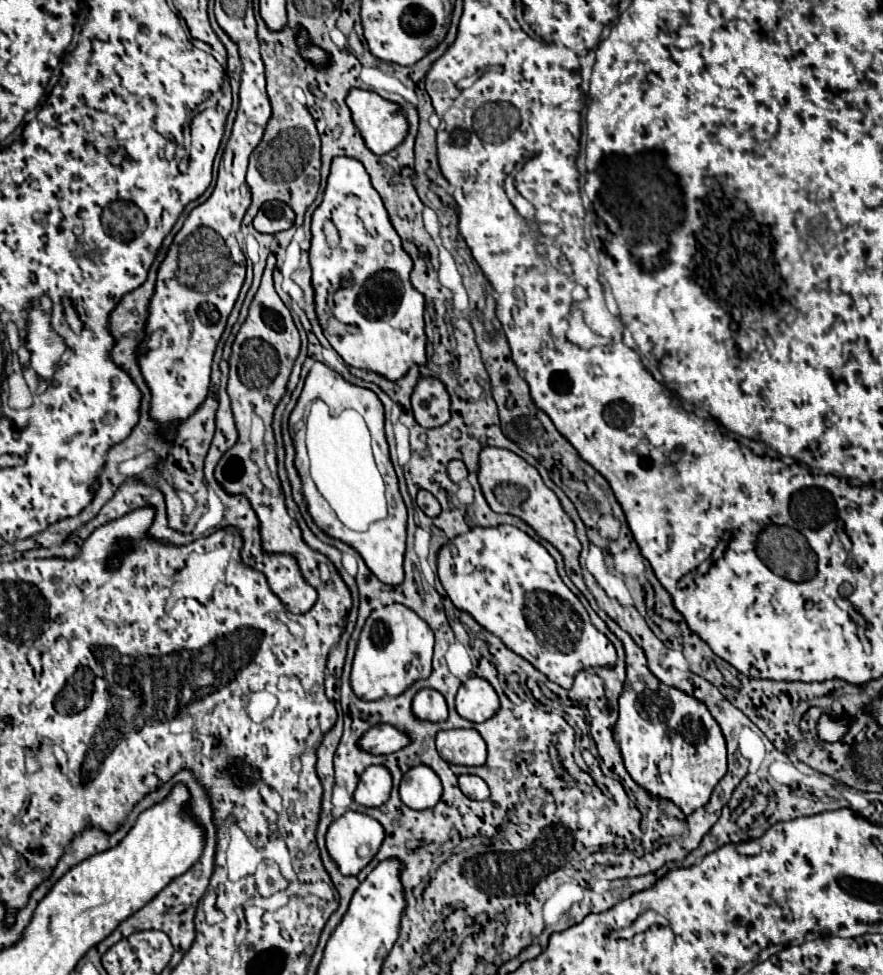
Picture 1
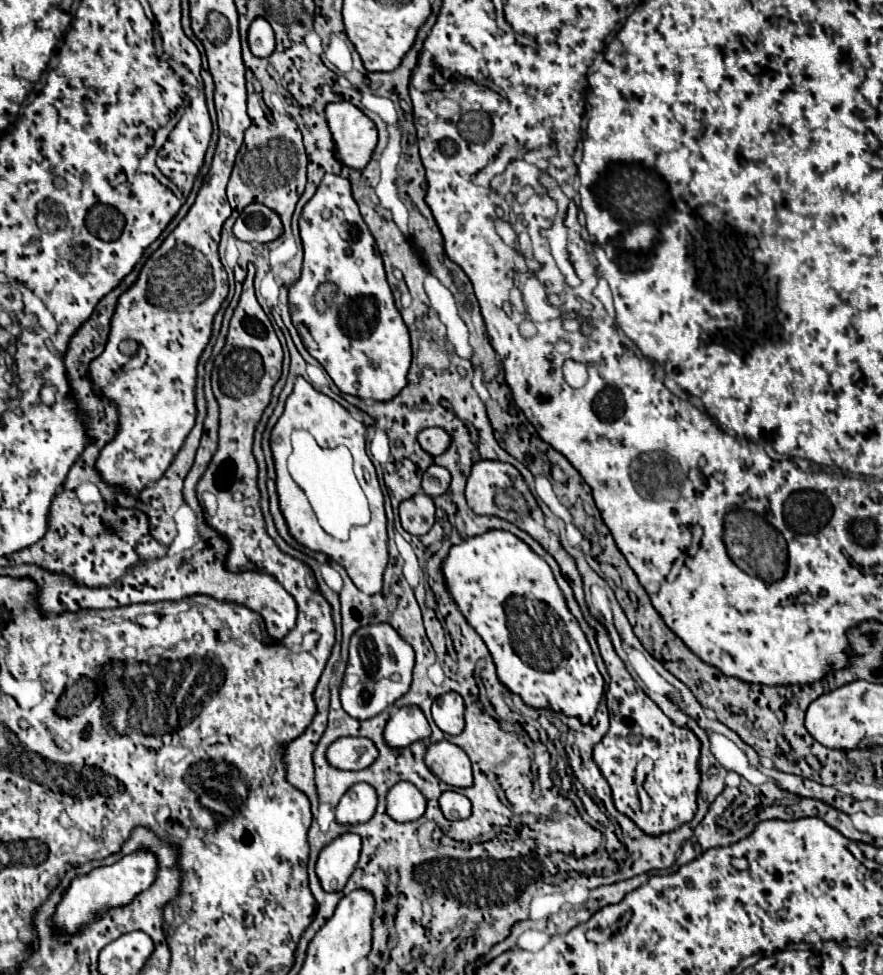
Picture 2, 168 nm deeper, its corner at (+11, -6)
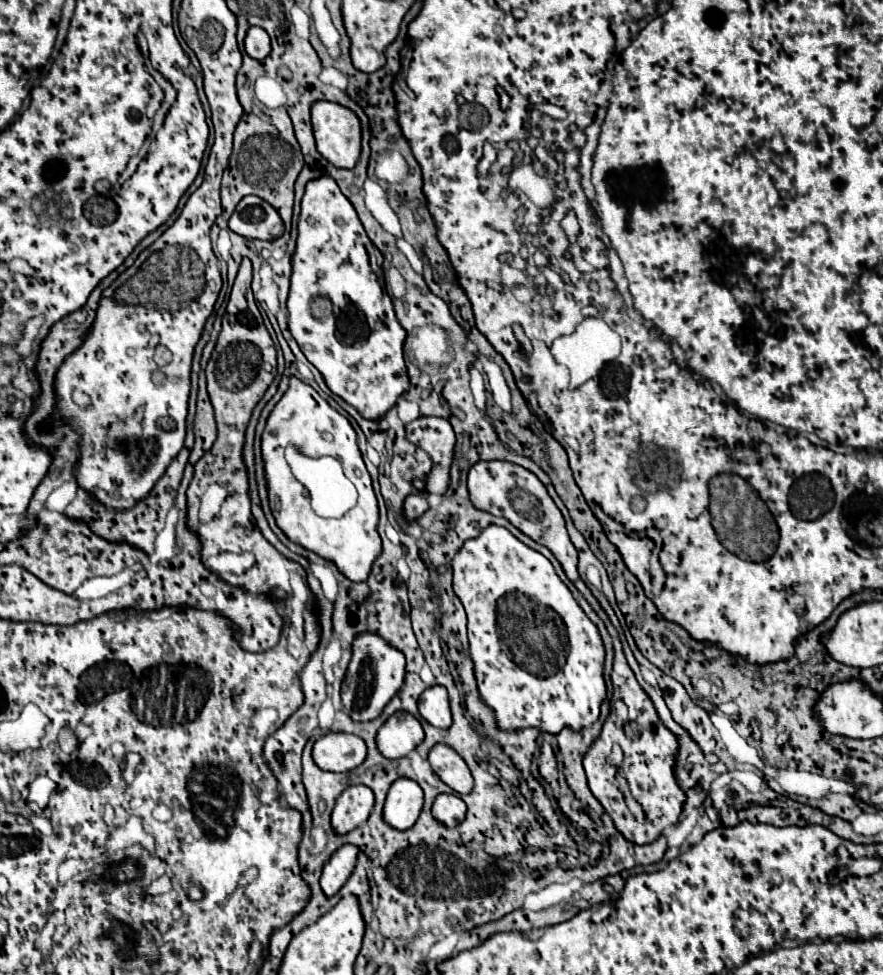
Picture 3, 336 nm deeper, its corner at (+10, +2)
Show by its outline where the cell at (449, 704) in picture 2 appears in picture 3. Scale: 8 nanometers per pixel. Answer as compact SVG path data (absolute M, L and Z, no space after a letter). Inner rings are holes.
M445 686L427 688L419 698L419 712L429 724L437 728L449 728L453 718L451 718L447 688Z

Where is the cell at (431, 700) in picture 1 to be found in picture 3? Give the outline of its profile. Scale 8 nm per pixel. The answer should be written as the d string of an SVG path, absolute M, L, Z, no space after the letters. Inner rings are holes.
M395 712L377 732L377 748L385 758L403 758L425 738L421 722L409 712Z

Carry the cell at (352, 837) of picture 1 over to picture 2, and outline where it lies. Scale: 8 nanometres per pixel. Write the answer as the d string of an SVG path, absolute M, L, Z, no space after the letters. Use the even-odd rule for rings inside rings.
M344 834L320 852L316 874L326 892L340 892L346 886L352 870L356 868L360 846L362 840L358 834Z

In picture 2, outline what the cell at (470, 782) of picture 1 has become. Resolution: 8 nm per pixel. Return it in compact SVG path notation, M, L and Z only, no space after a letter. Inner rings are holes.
M448 790L440 796L440 810L444 814L444 818L448 820L464 820L470 816L470 800L466 796L462 796L460 792Z

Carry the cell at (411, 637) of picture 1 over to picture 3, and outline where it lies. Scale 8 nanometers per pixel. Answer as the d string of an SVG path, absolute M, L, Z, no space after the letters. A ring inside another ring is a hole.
M363 632L353 640L353 656L341 686L341 702L345 712L357 720L367 722L377 718L387 702L399 692L405 682L405 654L391 646L375 632Z

